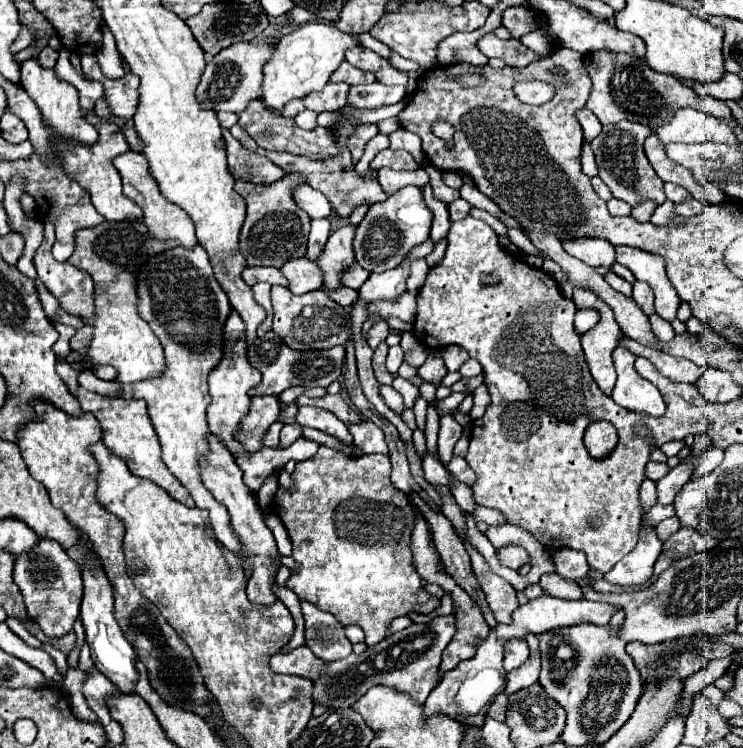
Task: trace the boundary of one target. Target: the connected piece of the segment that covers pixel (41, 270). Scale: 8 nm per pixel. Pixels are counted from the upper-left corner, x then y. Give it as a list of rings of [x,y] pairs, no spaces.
[[[46,223],[44,225],[44,241],[42,241],[42,245],[38,247],[38,251],[34,255],[34,267],[38,271],[38,277],[46,285],[46,289],[50,293],[54,293],[54,297],[58,297],[58,301],[62,301],[62,307],[68,313],[78,315],[80,319],[84,319],[84,327],[78,329],[76,335],[70,339],[70,349],[76,351],[76,353],[80,353],[82,357],[86,357],[86,343],[92,337],[92,329],[94,329],[92,321],[94,321],[94,315],[96,315],[94,313],[96,311],[96,307],[94,307],[94,285],[92,285],[92,279],[90,279],[88,273],[84,273],[84,271],[80,271],[76,267],[70,267],[68,263],[54,261],[52,251],[50,251],[52,249],[52,243],[54,243],[54,225],[52,223]]]

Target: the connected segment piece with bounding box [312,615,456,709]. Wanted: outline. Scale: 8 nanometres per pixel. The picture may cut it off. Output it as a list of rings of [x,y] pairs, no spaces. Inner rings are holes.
[[[454,615],[434,617],[430,623],[412,623],[404,631],[386,637],[386,641],[380,641],[380,645],[376,645],[374,649],[366,649],[362,655],[352,653],[346,659],[338,659],[330,663],[330,669],[326,669],[326,673],[318,681],[314,681],[312,699],[328,705],[330,709],[350,707],[356,701],[356,697],[366,693],[366,689],[374,685],[394,685],[394,689],[402,689],[410,693],[416,701],[424,703],[430,691],[434,689],[434,685],[438,685],[440,681],[438,667],[440,667],[442,651],[446,649],[454,633],[456,633]],[[422,635],[430,639],[430,645],[424,651],[414,651],[412,639]]]

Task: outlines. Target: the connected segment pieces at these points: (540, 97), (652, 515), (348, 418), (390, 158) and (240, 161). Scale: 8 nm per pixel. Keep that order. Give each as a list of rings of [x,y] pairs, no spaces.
[[[516,81],[514,93],[524,103],[540,105],[540,103],[546,103],[554,97],[556,87],[552,83],[546,83],[546,81]]]
[[[656,503],[656,505],[654,505],[650,511],[646,511],[646,513],[644,513],[642,525],[656,525],[656,523],[660,523],[660,521],[668,519],[670,515],[674,515],[674,507],[672,507],[672,505],[664,507],[664,505]]]
[[[306,395],[296,399],[296,405],[314,405],[314,407],[322,407],[326,411],[332,411],[334,415],[338,415],[340,421],[344,423],[352,423],[352,419],[356,417],[356,413],[352,413],[350,405],[342,399],[342,395],[324,395],[322,399],[308,399]]]
[[[384,149],[382,153],[378,153],[374,157],[374,161],[370,163],[370,169],[378,171],[380,167],[390,167],[390,169],[418,169],[418,163],[414,161],[414,157],[410,157],[410,153],[406,151],[392,151],[392,149]]]
[[[224,129],[226,139],[226,153],[228,153],[228,167],[234,179],[252,181],[252,183],[274,183],[278,177],[284,177],[284,171],[274,165],[268,157],[262,157],[246,147],[242,147],[228,129]]]

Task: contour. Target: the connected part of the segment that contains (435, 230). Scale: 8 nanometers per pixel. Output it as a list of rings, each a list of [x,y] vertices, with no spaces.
[[[426,185],[426,189],[422,189],[422,193],[424,193],[426,205],[434,213],[434,223],[432,223],[432,235],[430,237],[432,237],[434,243],[438,243],[448,235],[448,229],[450,229],[450,223],[452,223],[450,215],[448,215],[448,205],[444,205],[438,199],[434,199],[430,185]]]

